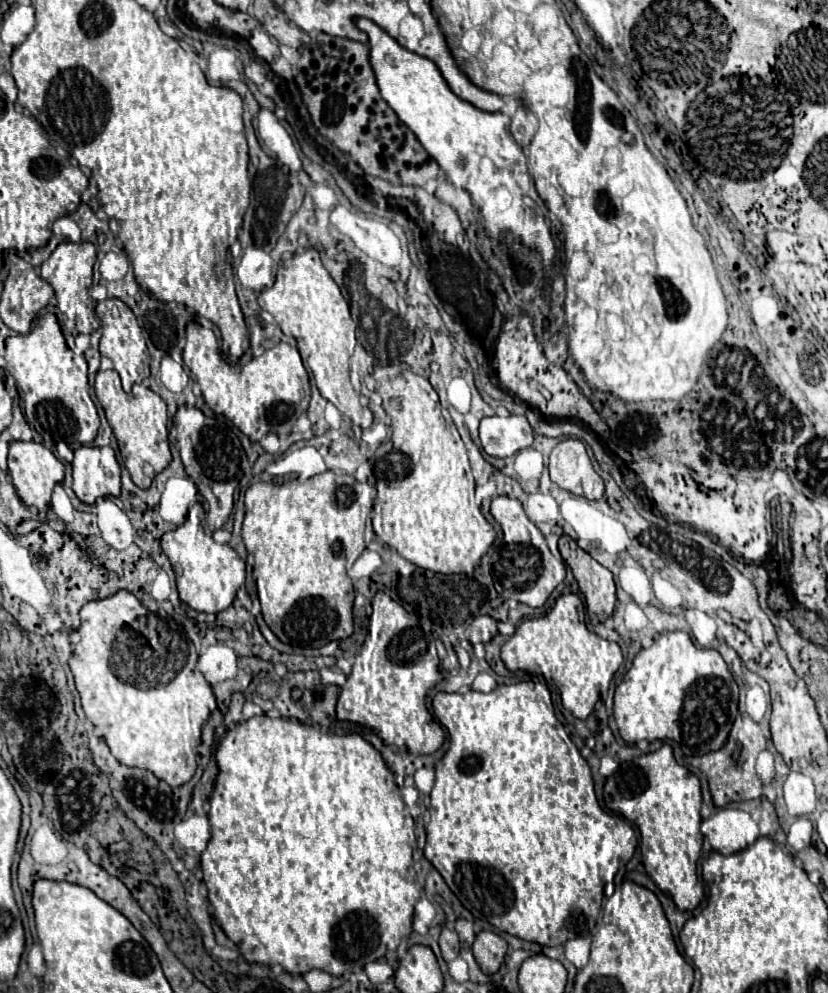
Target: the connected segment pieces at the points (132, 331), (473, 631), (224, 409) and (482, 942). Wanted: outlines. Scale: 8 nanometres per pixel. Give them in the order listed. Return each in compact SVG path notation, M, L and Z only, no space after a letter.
M107 298L97 304L97 316L101 320L103 336L99 350L103 356L107 356L113 362L113 368L119 372L123 390L131 392L131 386L135 382L143 382L145 376L149 376L149 350L147 350L146 337L142 328L137 324L135 314L129 310L127 304L123 304L119 298Z
M488 615L477 616L473 619L466 630L467 638L472 644L477 644L477 642L487 644L497 634L495 620Z
M197 322L187 326L183 362L199 382L207 406L215 414L227 416L243 434L251 438L251 442L257 442L269 432L277 436L289 434L295 420L305 414L311 400L309 376L301 362L299 350L279 342L244 366L231 366L221 358L217 338L203 336L203 330L205 328Z
M479 932L473 942L473 956L485 974L493 974L501 968L507 954L507 942L495 932Z

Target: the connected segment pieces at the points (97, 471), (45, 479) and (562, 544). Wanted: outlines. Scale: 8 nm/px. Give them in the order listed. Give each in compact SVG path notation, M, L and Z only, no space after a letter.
M81 446L75 450L73 492L85 504L95 504L99 496L119 496L121 476L111 446Z
M11 442L9 444L9 476L17 490L17 496L27 504L35 506L41 512L47 512L51 502L51 492L57 482L63 480L63 464L55 458L55 454L37 442Z
M563 534L559 540L559 552L563 562L573 570L579 590L585 596L591 624L605 622L615 608L613 574L597 560L593 560L585 550L581 550L577 542L567 534Z

